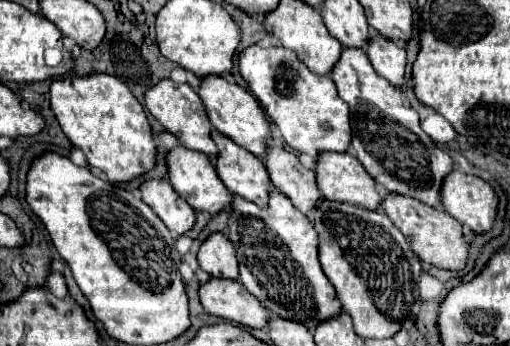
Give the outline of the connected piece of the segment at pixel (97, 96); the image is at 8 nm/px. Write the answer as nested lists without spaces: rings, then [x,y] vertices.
[[[89,73],[85,77],[73,75],[73,77],[55,79],[49,87],[49,103],[51,103],[51,111],[55,113],[63,133],[67,135],[67,139],[85,153],[89,167],[101,169],[111,183],[131,181],[131,179],[147,173],[149,169],[153,169],[157,145],[153,141],[151,125],[145,117],[141,103],[133,97],[129,87],[125,87],[125,83],[121,83],[121,79],[117,79],[113,75],[105,75],[105,73]]]

